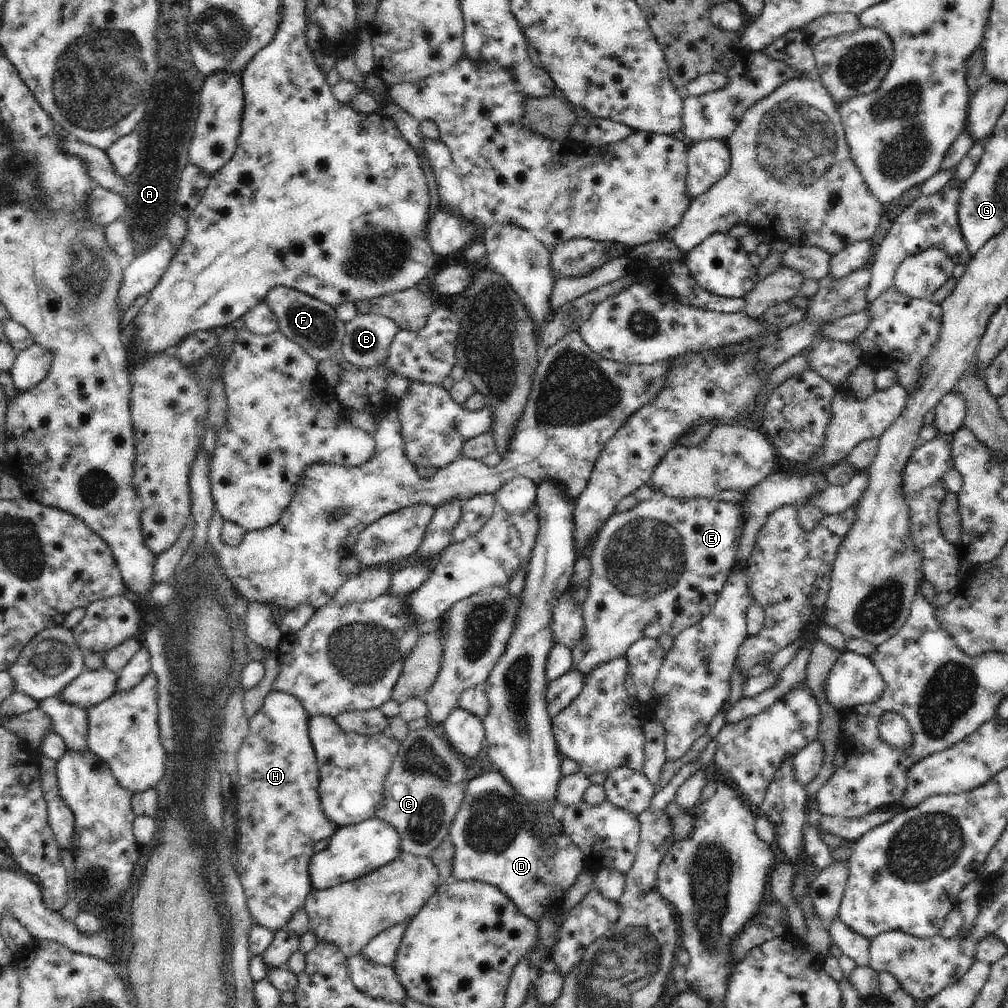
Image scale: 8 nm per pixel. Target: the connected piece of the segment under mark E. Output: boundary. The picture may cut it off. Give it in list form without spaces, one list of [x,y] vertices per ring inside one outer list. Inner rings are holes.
[[[660,495],[654,499],[650,500],[643,500],[640,501],[632,510],[628,510],[627,512],[623,513],[614,513],[608,521],[606,521],[606,524],[604,525],[604,528],[600,530],[598,533],[598,536],[595,538],[594,546],[592,547],[591,555],[589,556],[589,561],[591,564],[591,575],[589,578],[589,587],[588,587],[588,594],[587,599],[583,602],[581,609],[583,612],[583,624],[585,625],[585,631],[583,632],[583,637],[581,638],[581,643],[578,643],[577,645],[573,646],[573,649],[571,650],[571,653],[573,654],[573,661],[571,668],[575,671],[578,671],[581,675],[584,676],[584,681],[586,680],[586,677],[595,669],[598,668],[601,664],[606,664],[607,662],[610,662],[611,660],[614,660],[618,657],[624,657],[627,653],[627,650],[629,649],[630,645],[633,645],[638,639],[641,638],[647,638],[647,639],[657,639],[660,635],[670,635],[670,636],[678,636],[680,632],[683,630],[686,630],[689,626],[695,625],[699,620],[702,620],[702,617],[708,616],[710,612],[712,612],[712,609],[714,608],[714,605],[717,603],[719,594],[722,592],[723,586],[726,584],[727,578],[729,577],[729,574],[732,572],[735,563],[735,554],[737,551],[737,540],[741,537],[742,532],[742,525],[743,525],[743,511],[741,510],[741,502],[743,501],[743,498],[740,501],[737,502],[724,502],[719,500],[719,496],[712,497],[707,499],[706,497],[698,497],[698,498],[691,498],[691,499],[679,499],[678,497],[666,497],[664,495]]]

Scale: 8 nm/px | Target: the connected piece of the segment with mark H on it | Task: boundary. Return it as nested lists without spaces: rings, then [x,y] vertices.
[[[270,691],[263,700],[259,712],[249,720],[246,738],[238,751],[239,815],[237,838],[237,874],[245,890],[247,907],[256,925],[273,931],[284,929],[288,920],[298,909],[303,908],[306,897],[312,891],[309,862],[318,840],[330,838],[337,826],[326,818],[318,792],[319,766],[312,741],[309,737],[310,716],[302,703],[285,692]]]

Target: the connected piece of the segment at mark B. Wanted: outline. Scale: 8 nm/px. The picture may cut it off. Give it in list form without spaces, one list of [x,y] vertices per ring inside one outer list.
[[[358,313],[346,323],[342,358],[360,369],[375,369],[389,356],[389,348],[399,326],[387,316]]]

